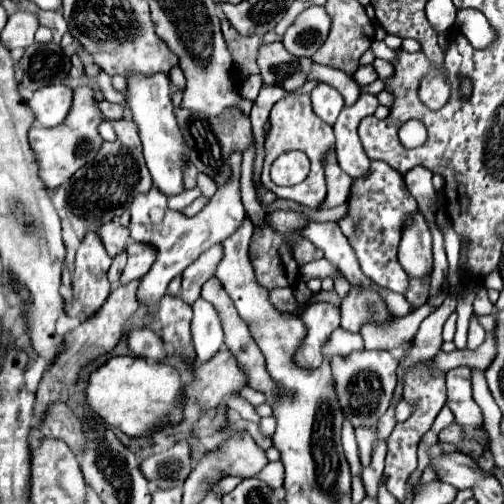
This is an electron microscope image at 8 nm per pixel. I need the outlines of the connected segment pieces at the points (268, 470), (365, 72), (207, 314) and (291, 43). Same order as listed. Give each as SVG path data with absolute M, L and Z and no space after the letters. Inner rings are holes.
M279 461L267 463L267 465L263 467L263 471L259 473L259 479L267 481L267 485L269 485L271 489L279 489L279 487L283 485L283 465L281 465Z
M367 65L367 67L359 67L359 71L355 73L355 75L351 75L359 85L369 85L369 83L373 83L375 79L377 79L377 73L375 73L375 69L371 67L371 65Z
M197 299L192 305L191 335L197 353L197 361L205 363L223 347L223 329L221 317L213 305L203 299Z
M311 5L303 13L295 17L283 35L283 45L289 53L299 57L311 57L327 39L331 27L331 19L323 7Z

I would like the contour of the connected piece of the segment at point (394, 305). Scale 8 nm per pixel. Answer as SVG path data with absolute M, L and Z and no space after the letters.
M389 289L385 293L385 301L389 303L387 307L391 309L391 313L395 313L397 317L405 317L405 315L409 315L413 311L413 307L409 307L409 303L405 301L403 295L397 295L397 293L389 291Z

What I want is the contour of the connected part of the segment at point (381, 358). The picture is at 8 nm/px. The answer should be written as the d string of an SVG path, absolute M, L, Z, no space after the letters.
M359 351L359 353L351 353L345 359L335 357L331 361L339 403L343 407L345 417L353 423L353 427L359 425L375 427L377 419L387 411L397 383L395 377L397 365L399 365L397 359L393 359L387 351Z

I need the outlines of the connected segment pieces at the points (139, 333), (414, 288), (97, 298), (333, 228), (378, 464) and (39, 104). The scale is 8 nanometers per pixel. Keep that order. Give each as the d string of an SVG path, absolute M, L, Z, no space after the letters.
M133 327L131 333L127 335L129 347L131 351L135 351L135 355L151 359L151 361L163 361L167 357L165 351L165 343L159 337L159 333L155 333L149 327Z
M429 277L423 279L423 281L415 281L415 279L409 279L409 289L407 289L407 301L417 309L421 305L425 305L427 301L427 295L429 295Z
M89 231L75 257L73 271L73 303L67 303L65 313L75 317L79 313L93 315L109 297L111 287L107 281L107 271L111 267L111 257L101 245L101 237Z
M333 221L327 223L309 223L305 225L305 237L309 241L323 249L325 259L331 261L351 285L355 283L369 283L367 277L361 273L361 267L357 265L357 257L353 257L353 247L349 245L347 237L341 233L339 225Z
M385 441L375 443L371 465L369 465L369 469L363 469L363 473L361 473L365 493L367 493L369 497L373 497L373 499L377 499L377 485L379 485L379 479L381 479L381 475L383 475L385 453L387 453L387 443L385 443Z
M51 85L35 91L29 107L35 113L35 123L41 127L57 127L69 115L73 105L73 89L67 85Z

